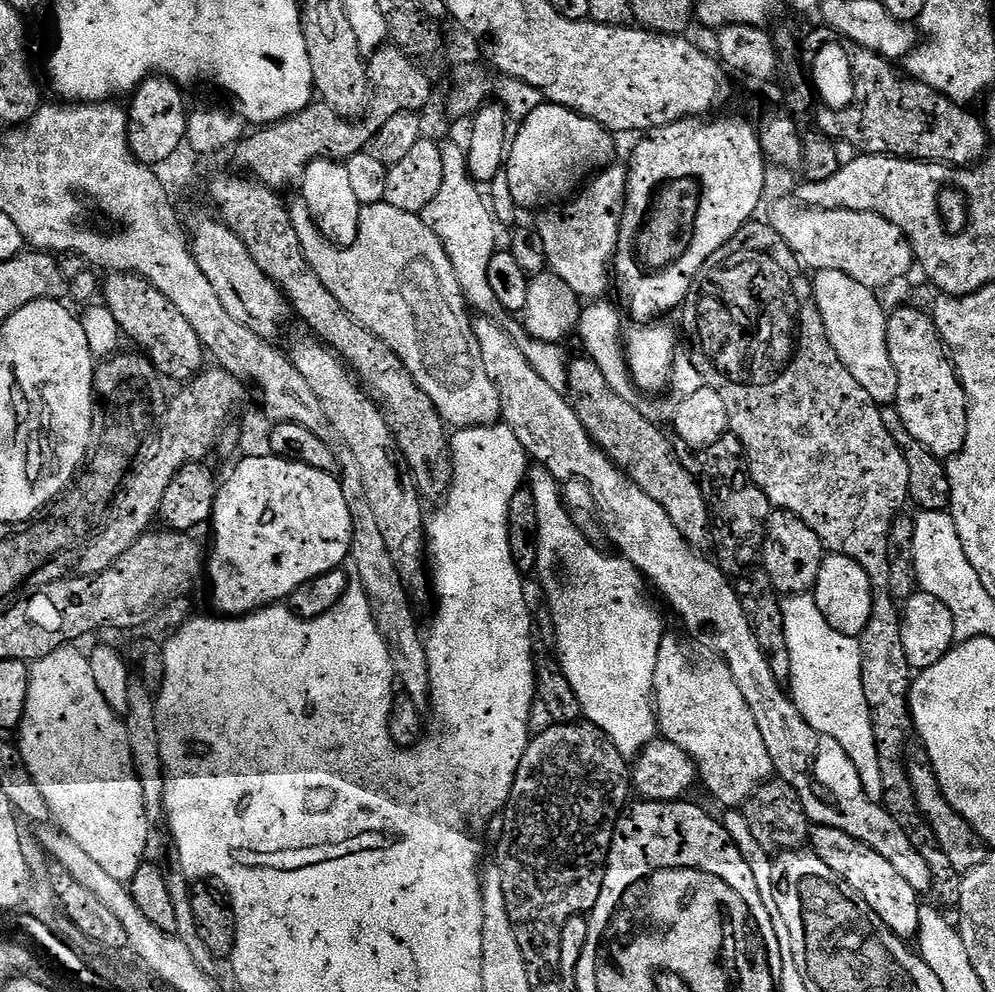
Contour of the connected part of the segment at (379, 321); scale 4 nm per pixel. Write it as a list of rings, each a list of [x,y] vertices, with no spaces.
[[[296,198],[290,204],[290,211],[304,257],[314,274],[318,274],[322,286],[338,298],[341,306],[363,328],[382,338],[382,342],[402,358],[416,385],[433,400],[444,423],[456,430],[497,423],[501,419],[499,394],[494,382],[490,382],[490,374],[486,374],[473,313],[442,242],[427,222],[417,213],[397,210],[383,202],[365,203],[360,209],[358,238],[347,246],[337,246],[316,229],[303,199]]]

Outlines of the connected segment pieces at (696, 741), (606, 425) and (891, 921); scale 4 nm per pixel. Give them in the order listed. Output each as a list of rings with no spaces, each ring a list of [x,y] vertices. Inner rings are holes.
[[[666,634],[662,638],[660,649],[658,650],[658,666],[654,672],[654,711],[656,713],[658,732],[663,739],[674,746],[680,747],[693,760],[696,764],[699,779],[702,781],[702,784],[704,780],[709,794],[718,803],[725,804],[723,806],[725,809],[736,810],[748,803],[750,797],[755,794],[757,788],[763,785],[765,780],[773,779],[774,769],[770,762],[770,754],[766,751],[766,742],[762,742],[762,730],[758,730],[758,722],[754,722],[754,714],[750,714],[750,706],[746,706],[746,698],[742,698],[742,690],[738,688],[738,682],[734,680],[734,674],[730,672],[730,666],[725,662],[723,656],[718,656],[711,650],[699,650],[700,652],[695,652],[691,648],[693,645],[687,639],[684,640],[679,640],[678,637],[672,636],[672,634]]]
[[[587,356],[576,357],[568,366],[568,396],[573,410],[578,414],[578,418],[582,422],[582,426],[590,434],[590,438],[607,454],[622,471],[630,477],[635,484],[642,490],[646,490],[646,494],[650,494],[650,498],[654,498],[654,502],[658,502],[658,506],[662,506],[662,510],[666,510],[666,514],[670,514],[670,520],[674,522],[674,526],[678,526],[678,530],[688,539],[689,544],[693,546],[701,546],[700,544],[709,543],[710,540],[710,513],[708,510],[708,499],[704,497],[703,490],[700,489],[699,479],[695,475],[688,473],[688,468],[682,461],[676,457],[677,445],[668,441],[668,436],[655,424],[652,420],[647,420],[632,400],[622,398],[610,386],[609,382],[602,375],[602,370],[592,359]]]
[[[830,826],[811,829],[810,848],[818,858],[822,858],[822,862],[826,862],[826,866],[830,866],[830,870],[834,870],[834,874],[838,874],[838,878],[842,878],[853,890],[862,894],[866,906],[870,906],[870,910],[874,910],[874,914],[882,918],[882,922],[895,936],[908,942],[911,941],[911,936],[913,939],[919,933],[921,905],[916,904],[918,893],[914,886],[910,886],[910,882],[906,882],[906,878],[902,878],[902,874],[898,874],[898,870],[894,870],[894,866],[890,866],[890,862],[886,862],[886,858],[882,858],[882,854],[850,838],[850,834],[834,830]]]

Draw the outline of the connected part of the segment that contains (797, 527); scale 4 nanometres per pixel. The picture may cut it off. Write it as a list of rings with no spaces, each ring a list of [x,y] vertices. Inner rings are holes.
[[[773,510],[768,516],[764,530],[764,551],[762,553],[763,571],[770,574],[772,585],[780,594],[808,594],[816,587],[818,570],[826,555],[824,543],[793,512]]]

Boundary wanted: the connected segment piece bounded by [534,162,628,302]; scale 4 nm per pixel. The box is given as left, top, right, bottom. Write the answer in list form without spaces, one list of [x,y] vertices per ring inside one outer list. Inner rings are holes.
[[[616,162],[591,177],[575,198],[569,199],[563,206],[541,211],[540,221],[535,221],[536,231],[542,234],[542,246],[546,246],[548,268],[585,301],[595,302],[609,295],[607,292],[608,288],[610,292],[610,273],[614,268],[616,247],[620,241],[620,223],[624,217],[627,193],[628,169],[623,163],[620,165],[620,162]]]

